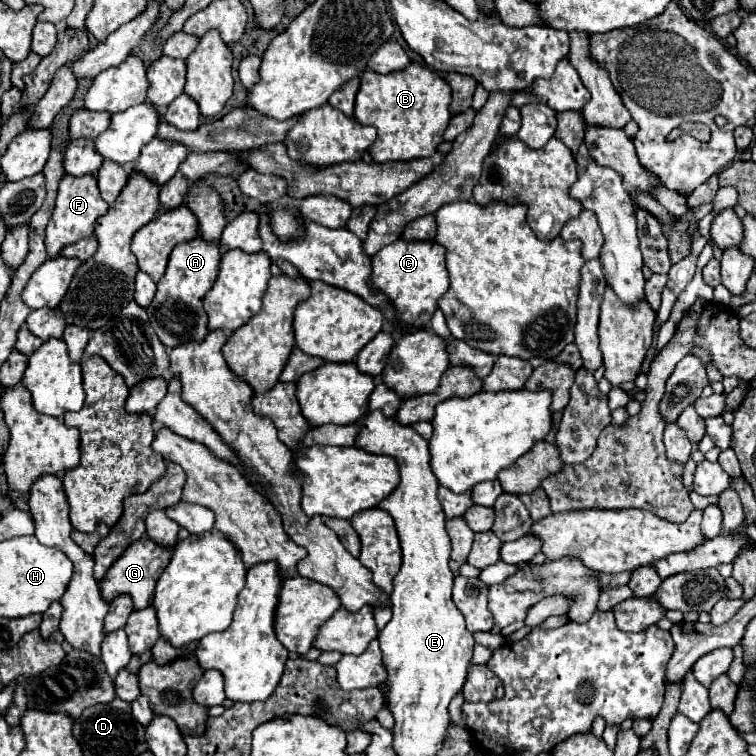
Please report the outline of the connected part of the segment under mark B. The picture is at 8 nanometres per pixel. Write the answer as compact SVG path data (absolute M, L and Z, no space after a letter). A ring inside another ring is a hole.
M408 64L404 70L378 74L366 70L356 94L354 118L360 124L372 124L378 130L376 142L368 148L374 162L414 160L432 156L442 144L442 134L450 120L450 86L428 66Z

